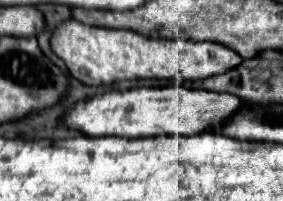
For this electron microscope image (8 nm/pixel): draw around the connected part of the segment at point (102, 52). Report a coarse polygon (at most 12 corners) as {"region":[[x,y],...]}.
{"region":[[64,20],[52,52],[82,84],[202,80],[242,58],[216,42]]}

